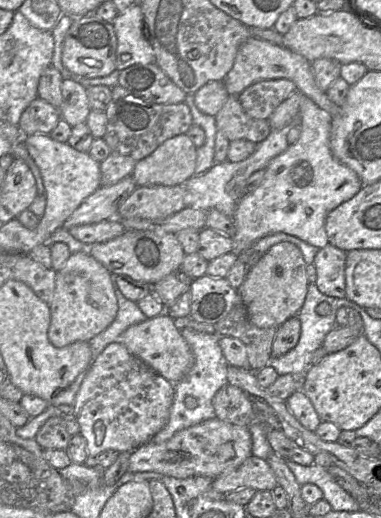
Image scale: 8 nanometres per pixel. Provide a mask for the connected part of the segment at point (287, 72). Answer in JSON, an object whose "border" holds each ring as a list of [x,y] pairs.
{"border":[[[249,37],[236,53],[234,64],[224,79],[224,85],[229,95],[239,95],[252,84],[263,80],[288,79],[295,83],[299,92],[310,98],[318,107],[327,111],[332,117],[338,115],[340,106],[333,103],[316,84],[311,62],[291,50],[274,45],[268,41]]]}

